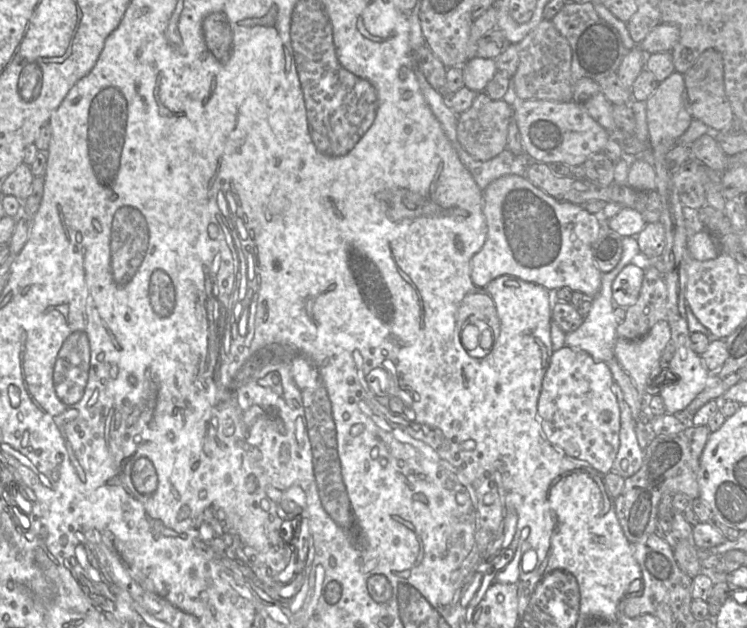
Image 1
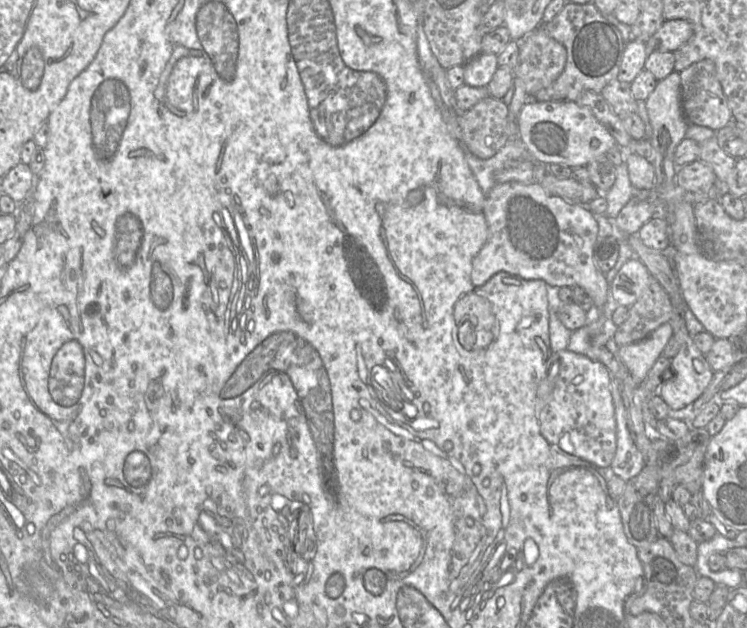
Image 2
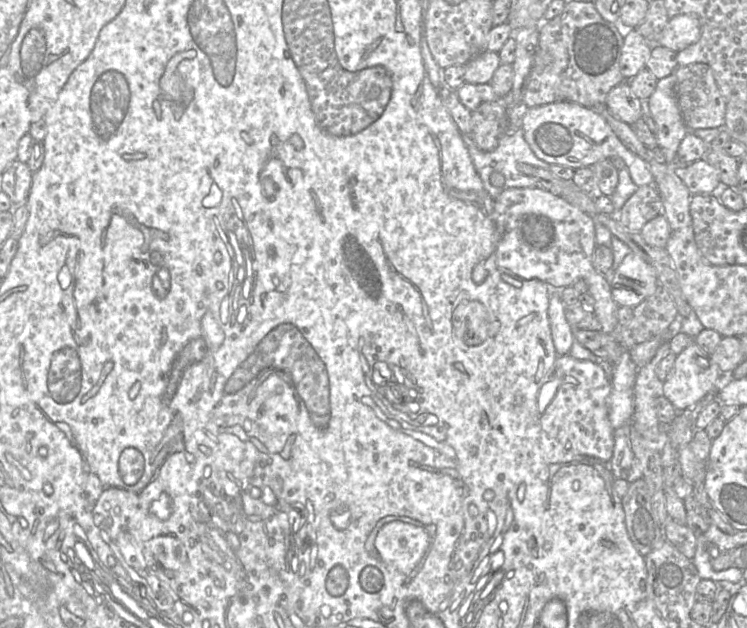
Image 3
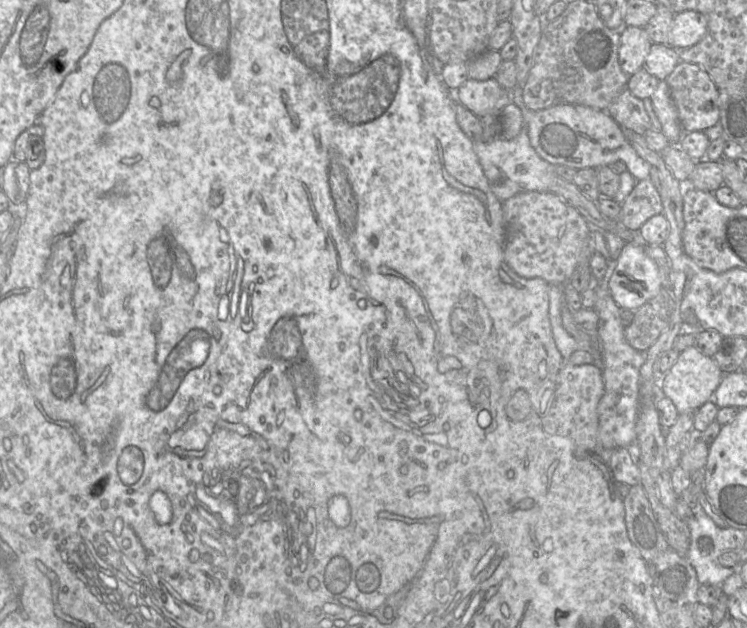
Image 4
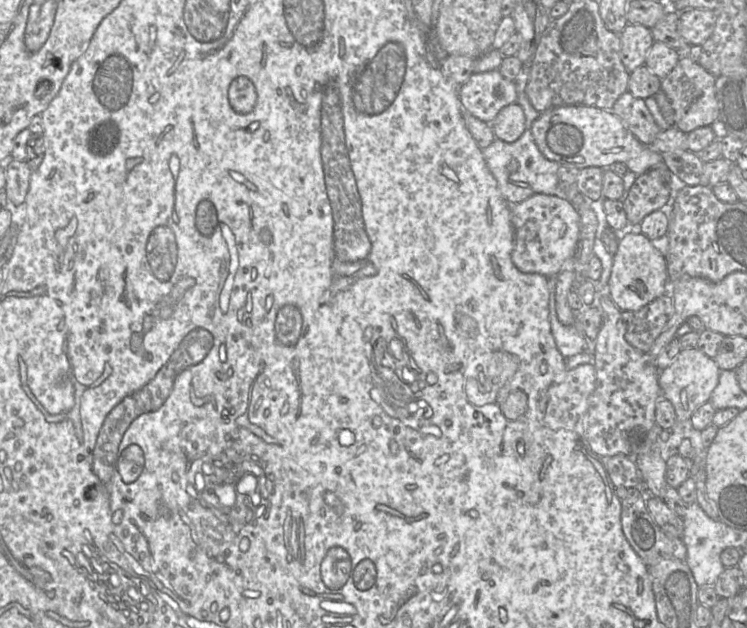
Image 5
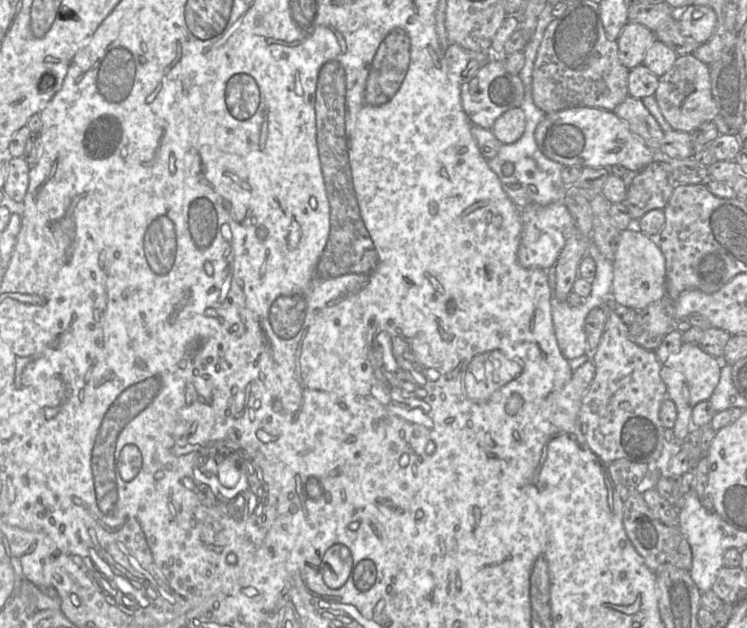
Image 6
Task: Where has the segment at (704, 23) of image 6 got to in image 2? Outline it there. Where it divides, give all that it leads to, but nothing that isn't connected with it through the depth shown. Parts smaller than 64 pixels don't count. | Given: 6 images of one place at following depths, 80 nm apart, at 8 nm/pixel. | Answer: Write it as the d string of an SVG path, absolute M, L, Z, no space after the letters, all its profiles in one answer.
M665 20L646 43L649 51L675 52L686 44L692 35L693 27L687 20Z

